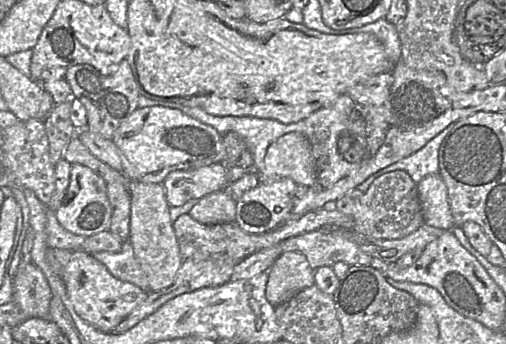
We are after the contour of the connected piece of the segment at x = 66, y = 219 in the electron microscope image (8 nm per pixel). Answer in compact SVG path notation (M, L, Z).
M72 164L70 183L61 206L55 211L60 225L72 234L89 237L107 231L111 221L111 206L107 183L90 168Z

